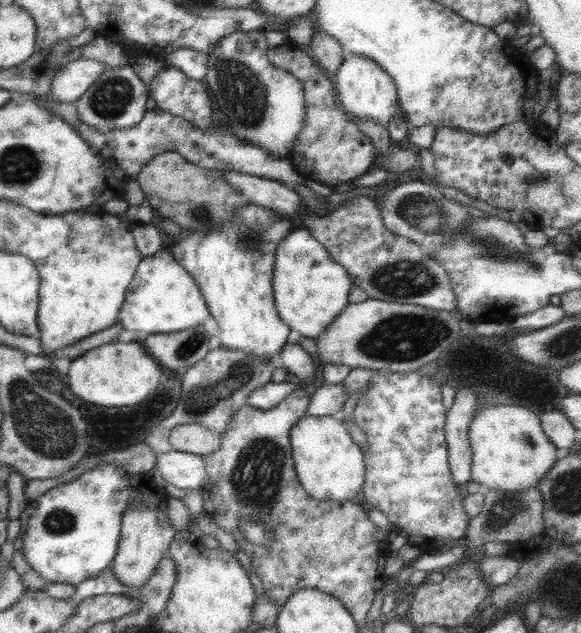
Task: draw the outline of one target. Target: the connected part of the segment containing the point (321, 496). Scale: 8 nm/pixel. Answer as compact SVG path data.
M308 416L300 418L291 429L290 445L292 448L292 459L294 469L305 492L313 500L331 500L332 502L347 502L364 485L366 475L366 464L364 463L364 452L358 444L353 442L347 425L338 416Z

